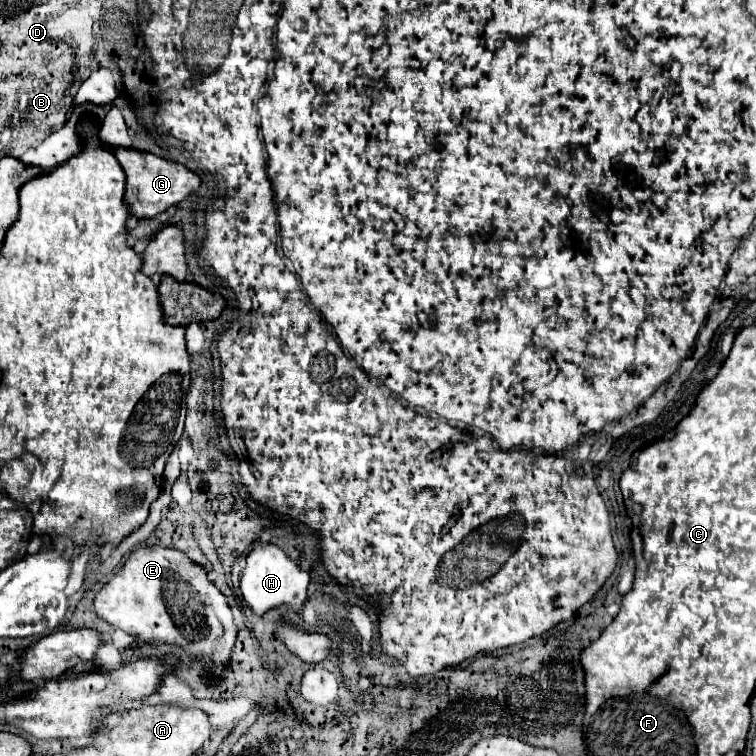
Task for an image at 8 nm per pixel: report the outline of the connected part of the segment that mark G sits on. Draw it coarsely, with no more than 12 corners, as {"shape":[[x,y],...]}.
{"shape":[[112,148],[130,216],[154,218],[198,190],[178,162]]}

